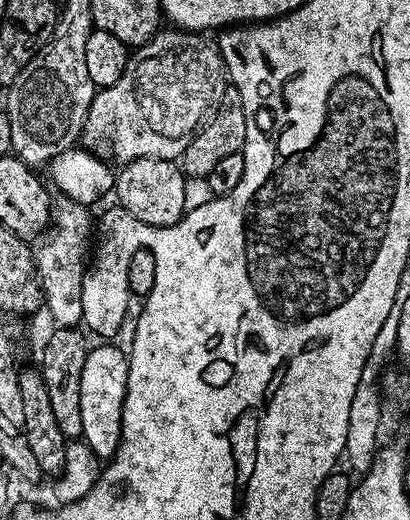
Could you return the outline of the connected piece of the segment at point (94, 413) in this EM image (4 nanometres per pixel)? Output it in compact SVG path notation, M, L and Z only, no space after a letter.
M96 347L87 352L82 365L80 393L82 441L97 459L107 461L118 449L122 437L122 409L128 380L128 357L125 348Z

